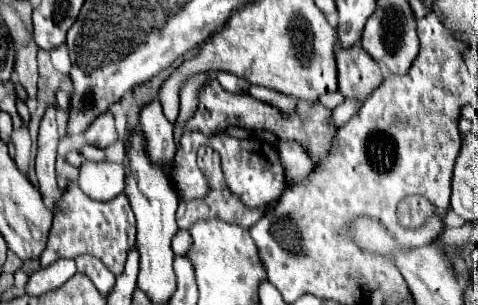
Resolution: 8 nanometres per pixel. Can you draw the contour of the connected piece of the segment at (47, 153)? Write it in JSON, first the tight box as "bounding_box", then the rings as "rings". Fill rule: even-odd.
{"bounding_box":[36,105,62,205],"rings":[[[50,105],[40,121],[38,131],[38,153],[36,153],[36,177],[40,183],[40,193],[44,197],[50,197],[56,205],[62,191],[56,185],[56,173],[54,173],[54,159],[56,159],[56,147],[58,147],[60,135],[58,135],[58,123],[56,123],[56,107]]]}

